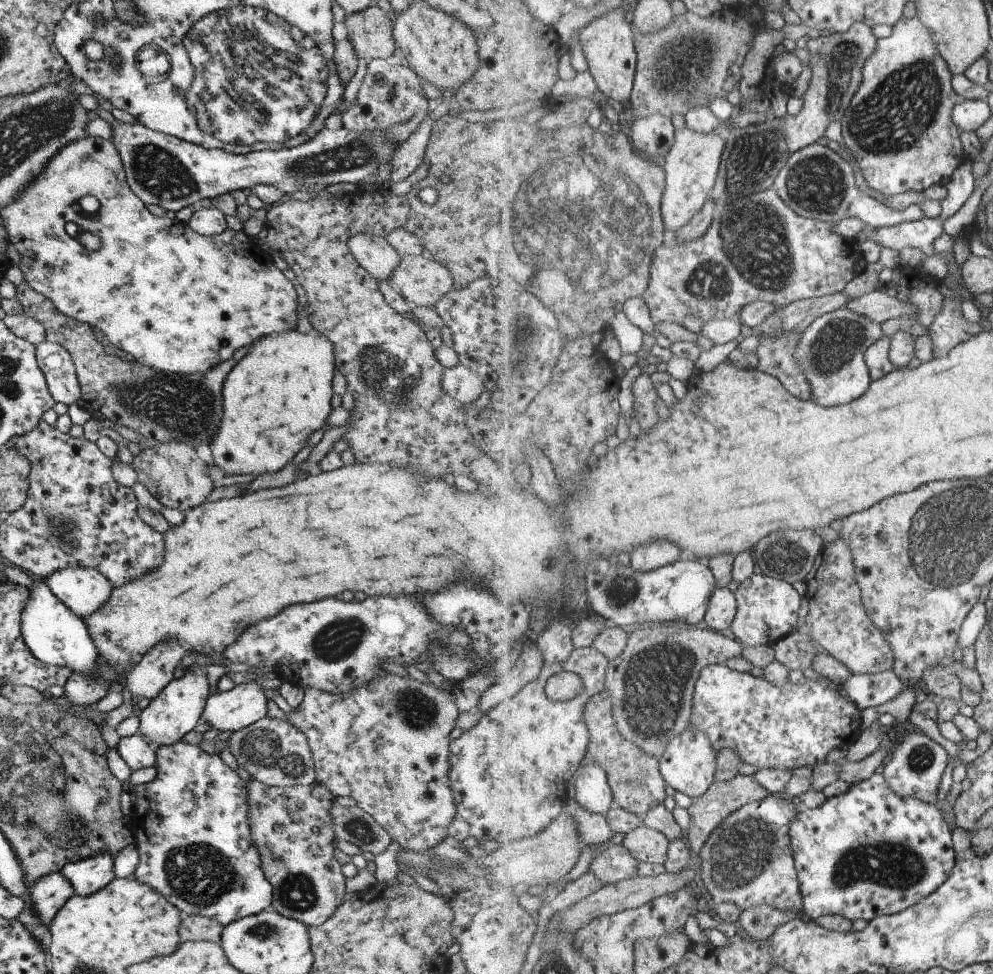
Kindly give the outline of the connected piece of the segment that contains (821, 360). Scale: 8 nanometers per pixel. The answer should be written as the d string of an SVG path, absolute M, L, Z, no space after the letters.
M847 306L815 320L802 332L799 350L796 352L812 386L811 400L824 407L836 407L849 404L865 394L873 381L865 354L883 337L881 323L857 314Z

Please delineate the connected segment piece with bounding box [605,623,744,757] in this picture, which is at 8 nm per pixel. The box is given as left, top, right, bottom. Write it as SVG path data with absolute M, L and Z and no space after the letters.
M687 623L671 626L655 625L636 628L630 635L627 648L619 658L610 661L605 691L612 694L617 728L625 738L660 757L668 742L691 722L692 702L700 674L711 664L724 663L733 657L741 657L744 644L730 634L711 631L704 623L687 626Z

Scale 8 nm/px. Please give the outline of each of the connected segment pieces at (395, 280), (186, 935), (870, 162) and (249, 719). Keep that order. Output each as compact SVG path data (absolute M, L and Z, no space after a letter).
M421 255L400 257L397 268L387 282L408 304L433 308L434 304L452 289L452 276L443 265Z
M186 915L178 926L178 937L181 943L187 941L220 942L222 926L201 915Z
M915 16L912 19L901 19L893 27L892 35L890 37L878 40L878 47L875 54L867 60L866 65L864 66L863 82L860 84L860 88L857 89L855 96L852 98L852 101L844 112L841 120L842 140L845 142L846 148L849 148L853 156L857 158L856 160L861 167L865 182L878 194L890 197L895 196L895 194L903 194L903 192L908 190L923 192L924 190L927 190L927 188L935 186L935 184L947 186L953 178L953 173L960 167L963 160L965 160L963 144L961 144L961 138L959 138L959 136L961 136L961 130L952 119L953 109L957 102L960 102L961 100L956 93L956 90L953 88L953 77L954 74L949 68L948 62L942 57L932 32L918 16Z
M256 680L242 685L234 685L227 691L219 690L215 693L209 693L200 714L200 728L219 730L219 732L224 730L234 732L249 726L265 716L267 708L265 701L270 696L270 693L263 690Z

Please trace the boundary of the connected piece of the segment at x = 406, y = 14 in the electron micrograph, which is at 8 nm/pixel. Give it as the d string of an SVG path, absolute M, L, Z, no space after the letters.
M413 1L392 18L392 39L420 79L442 90L457 90L475 74L478 65L477 46L469 28L460 20L432 9L423 1Z

